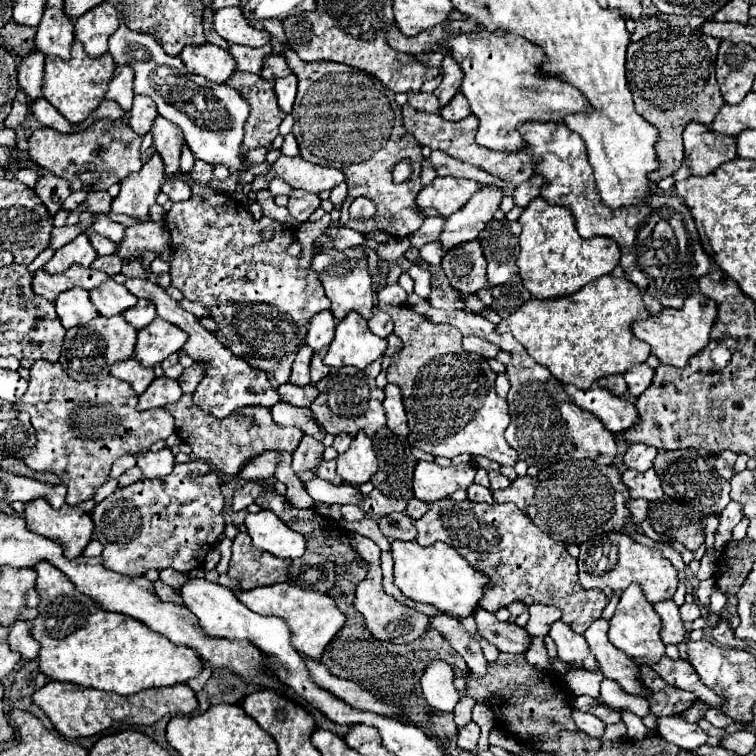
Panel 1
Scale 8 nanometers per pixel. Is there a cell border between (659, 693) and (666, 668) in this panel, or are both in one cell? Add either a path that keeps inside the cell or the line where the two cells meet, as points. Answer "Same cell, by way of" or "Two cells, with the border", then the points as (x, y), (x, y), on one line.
Two cells, with the border (650, 663), (652, 669), (666, 683), (693, 693), (697, 699)

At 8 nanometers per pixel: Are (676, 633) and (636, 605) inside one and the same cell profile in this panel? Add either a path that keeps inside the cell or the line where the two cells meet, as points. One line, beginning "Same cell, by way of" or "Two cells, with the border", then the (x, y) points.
Two cells, with the border (653, 604), (656, 613), (658, 613), (661, 619), (662, 628), (660, 631), (660, 637), (662, 638), (662, 641), (665, 643), (665, 645)

